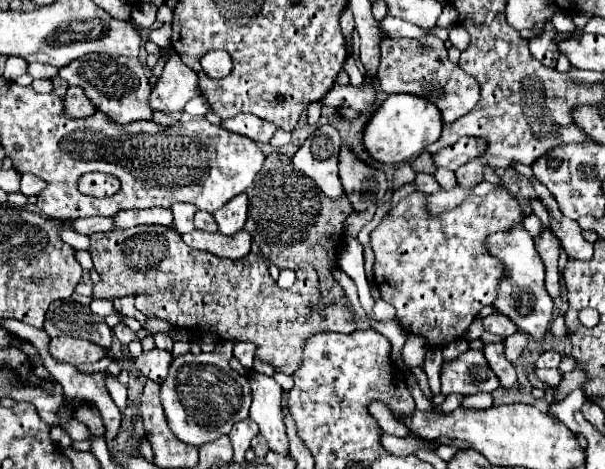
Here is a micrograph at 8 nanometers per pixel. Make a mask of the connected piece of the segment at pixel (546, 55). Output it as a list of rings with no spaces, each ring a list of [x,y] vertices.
[[[551,21],[545,23],[543,31],[529,39],[529,49],[531,49],[531,55],[541,61],[543,65],[549,65],[549,67],[555,67],[557,65],[557,57],[559,57],[559,39],[557,39],[557,29],[553,27]]]

